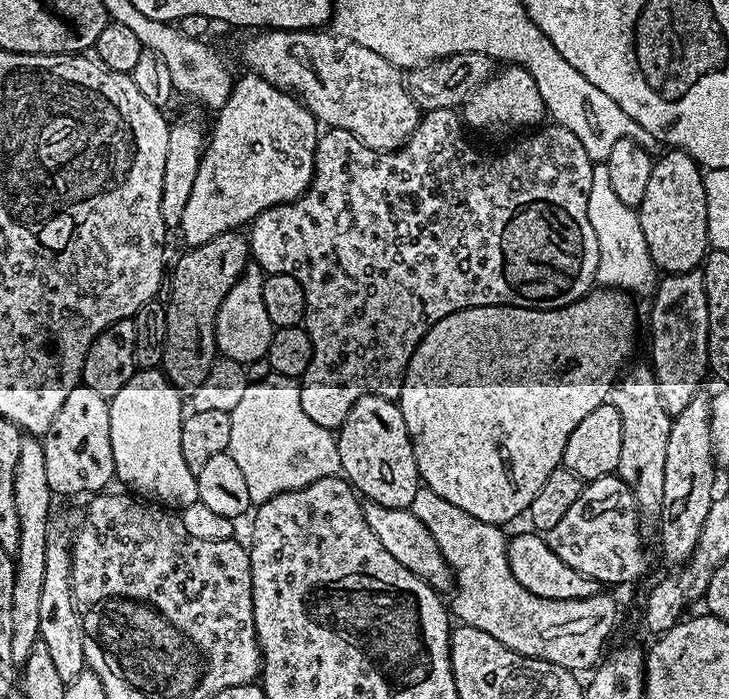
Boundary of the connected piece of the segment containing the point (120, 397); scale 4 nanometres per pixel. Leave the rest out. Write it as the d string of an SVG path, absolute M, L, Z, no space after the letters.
M139 369L129 382L109 399L110 442L113 447L116 477L127 491L141 499L156 503L170 510L183 510L198 500L198 482L182 456L181 422L182 394L159 369Z

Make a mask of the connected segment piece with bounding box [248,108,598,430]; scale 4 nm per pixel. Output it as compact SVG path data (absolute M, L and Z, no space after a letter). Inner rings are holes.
M443 108L442 110L425 113L421 117L414 133L411 134L403 147L390 152L376 151L372 147L366 146L365 143L356 138L350 131L342 130L341 128L325 129L317 137L315 169L312 171L311 186L297 200L292 200L288 204L279 204L273 208L266 209L262 214L258 214L256 219L251 221L250 229L252 228L252 232L250 231L250 235L248 236L250 256L258 267L260 267L265 274L270 276L274 274L290 274L294 278L298 278L298 282L306 294L306 310L304 311L302 327L304 331L307 332L310 342L312 343L312 357L310 358L310 366L306 366L303 376L299 377L298 385L301 392L302 409L306 410L306 415L311 421L316 422L318 426L331 430L339 430L344 424L346 414L350 414L353 402L355 402L358 397L365 395L365 393L389 398L399 397L401 383L405 377L408 376L408 363L414 354L414 350L422 342L422 338L435 324L442 322L442 318L446 318L458 310L477 308L478 306L494 306L495 304L505 304L506 306L514 306L515 308L564 308L567 304L573 304L574 301L581 300L583 296L588 295L590 289L593 287L596 279L596 271L598 270L598 238L594 238L594 226L590 226L590 214L588 213L588 199L590 198L590 185L593 182L595 163L589 158L589 154L586 153L586 148L582 142L580 142L570 130L567 130L566 127L562 127L561 124L558 123L549 125L550 126L543 125L540 129L525 135L528 137L520 141L516 146L508 149L506 154L496 154L493 157L474 146L468 147L466 142L467 131L463 119L455 109L451 108Z

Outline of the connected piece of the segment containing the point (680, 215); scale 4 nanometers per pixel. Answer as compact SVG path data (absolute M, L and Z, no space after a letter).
M679 150L665 151L665 156L652 165L650 182L646 185L646 195L642 197L638 209L642 234L650 250L650 258L661 273L695 272L703 265L704 257L710 251L708 243L708 215L706 214L705 173L694 158Z

